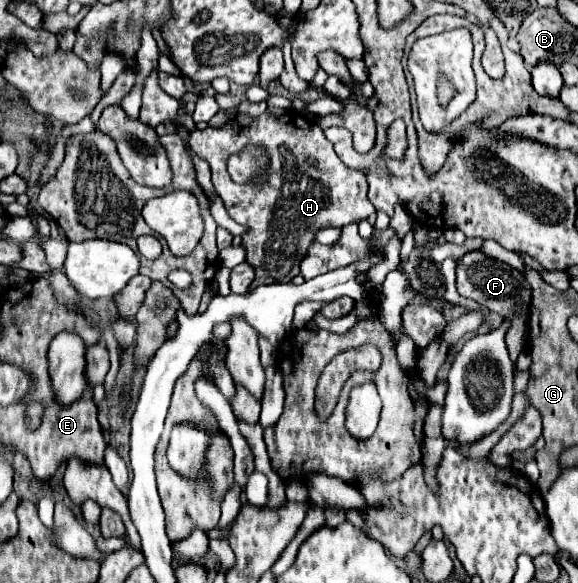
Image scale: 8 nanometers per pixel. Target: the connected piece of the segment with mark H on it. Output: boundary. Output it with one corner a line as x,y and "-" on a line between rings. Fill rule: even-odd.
288,111
280,117
262,113
258,119
236,115
222,129
206,127
204,131
192,131
188,143
196,155
210,163
212,183
224,201
228,215
236,223
250,229
244,235
244,245
246,259
254,267
256,279
248,291
258,285
292,281
300,271
300,261
312,245
314,231
324,227
344,227
346,223
362,221
374,213
374,205
366,195
368,183
364,173
346,167
334,153
334,147
330,147
330,141
324,137
322,129
314,121
294,111
-
248,145
264,147
268,151
266,183
240,185
229,178
228,157
-
306,155
318,159
318,167
322,167
322,171
306,167

